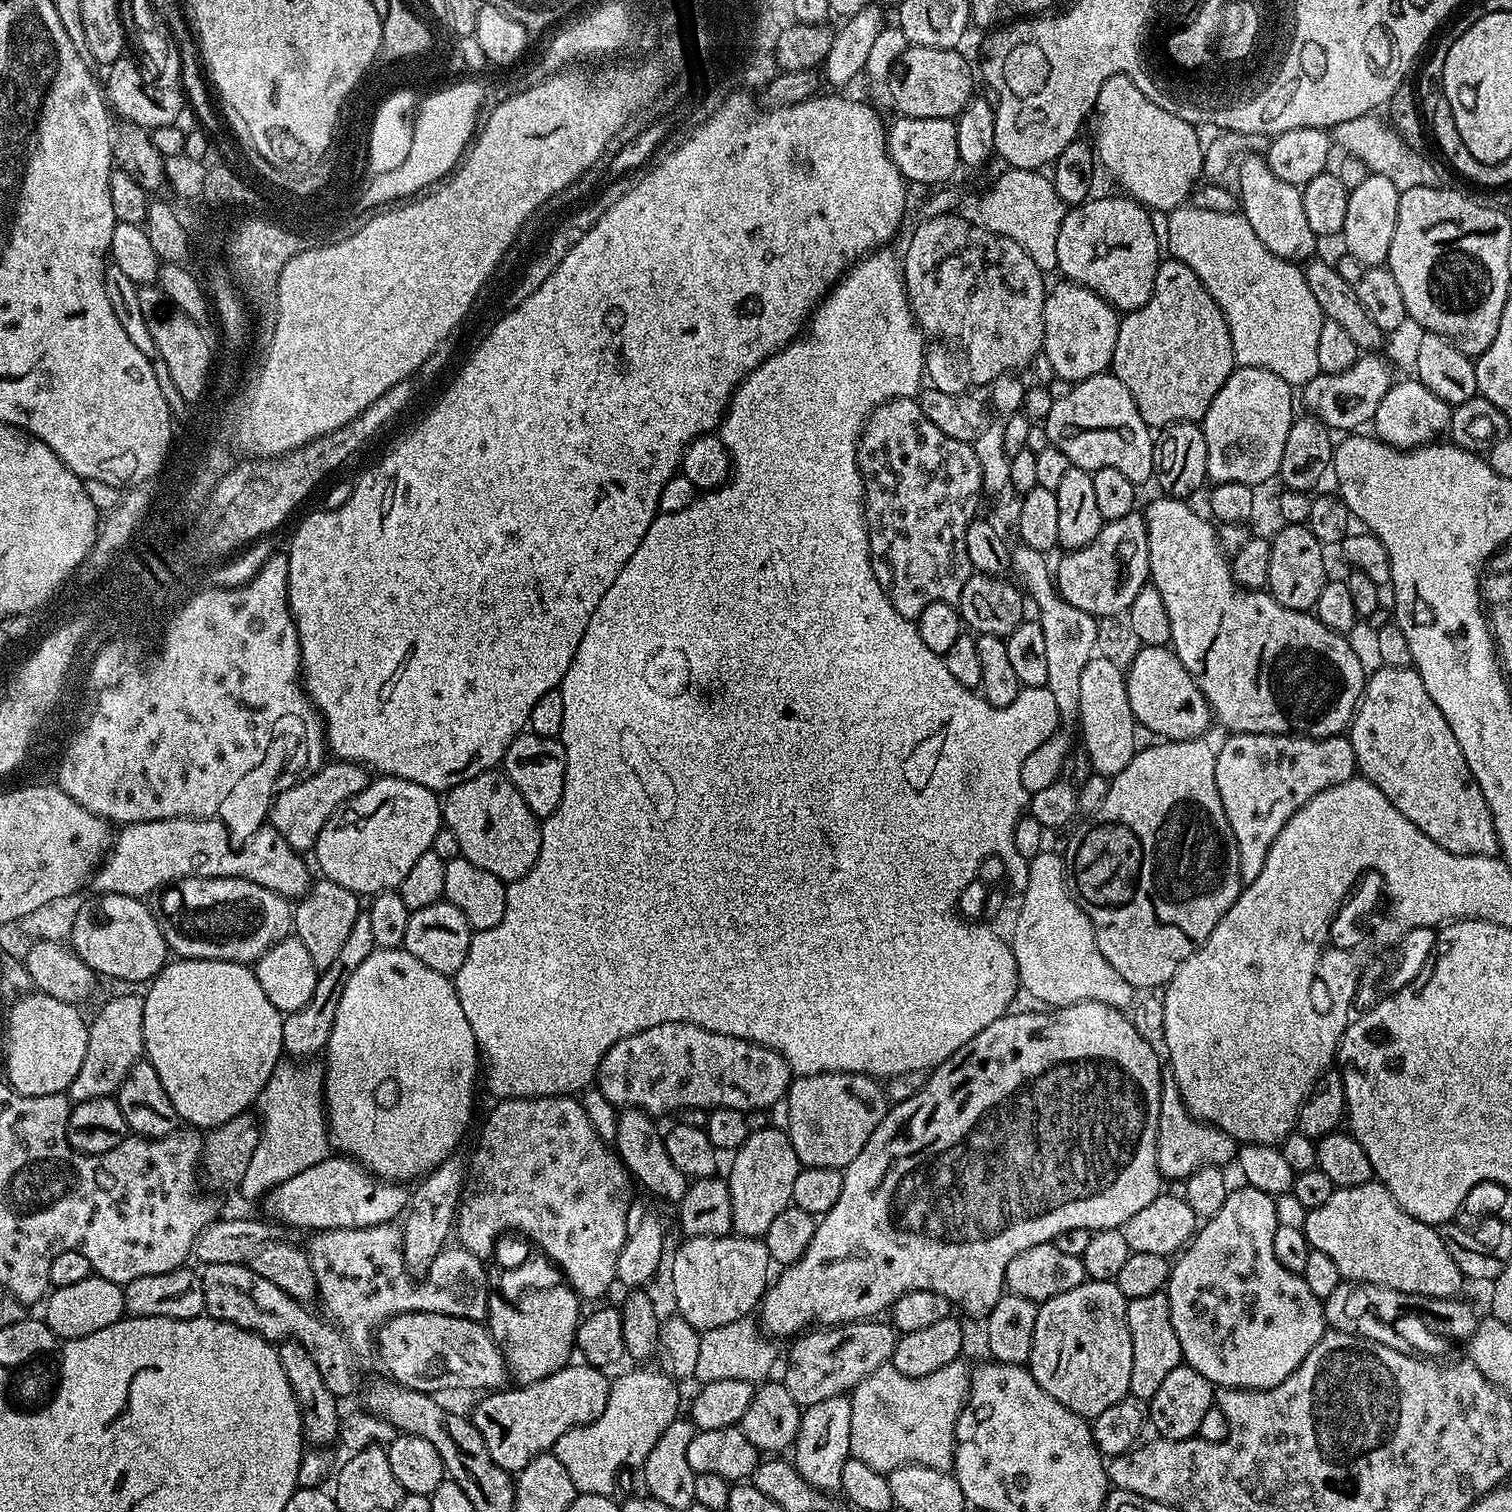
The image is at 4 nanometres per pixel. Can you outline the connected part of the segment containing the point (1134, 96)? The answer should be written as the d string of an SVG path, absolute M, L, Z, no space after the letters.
M1122 75L1112 76L1105 82L1094 112L1095 155L1131 199L1153 213L1168 214L1191 197L1198 176L1203 173L1203 148L1195 125L1150 102L1129 76Z

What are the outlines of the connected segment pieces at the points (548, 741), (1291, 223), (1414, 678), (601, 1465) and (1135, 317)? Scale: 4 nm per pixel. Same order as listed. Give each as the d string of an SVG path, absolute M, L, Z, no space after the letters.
M531 730L521 732L514 738L514 742L510 742L510 746L506 750L502 761L502 771L505 776L510 778L510 782L514 782L518 794L522 794L522 802L526 802L526 806L530 806L530 810L537 818L549 816L558 810L558 806L562 802L562 790L566 786L566 750L557 737L539 736Z
M1249 154L1239 161L1238 196L1246 222L1250 222L1250 227L1254 229L1254 234L1258 234L1266 250L1293 262L1304 262L1317 255L1318 237L1314 230L1310 230L1306 210L1302 210L1301 189L1290 182L1282 182L1282 178L1270 170L1263 155Z
M1380 666L1377 669L1373 676L1371 673L1367 677L1364 695L1346 732L1354 746L1357 773L1378 786L1378 790L1390 798L1392 805L1410 818L1426 838L1438 842L1442 850L1450 850L1450 854L1459 856L1496 856L1500 843L1490 806L1486 806L1486 798L1470 766L1466 766L1466 758L1458 746L1458 738L1454 738L1454 730L1450 730L1450 722L1446 722L1446 718L1442 718L1442 710L1434 706L1434 698L1430 698L1420 673L1412 666Z
M628 1372L609 1383L606 1410L594 1422L566 1430L550 1452L566 1466L577 1493L615 1497L620 1471L644 1465L654 1442L662 1438L662 1430L680 1415L680 1388L670 1377Z
M1161 259L1152 296L1138 310L1123 313L1110 365L1111 375L1117 376L1122 386L1130 390L1138 406L1138 414L1142 414L1153 430L1165 428L1168 424L1203 421L1206 410L1210 410L1210 402L1214 402L1214 394L1222 390L1235 364L1230 330L1218 302L1214 302L1206 286L1202 286L1198 274L1194 274L1186 262Z

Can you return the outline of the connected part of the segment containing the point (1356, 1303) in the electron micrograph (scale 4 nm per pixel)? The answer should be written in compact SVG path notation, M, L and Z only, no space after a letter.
M1342 1282L1338 1290L1334 1290L1334 1294L1330 1294L1330 1298L1322 1303L1324 1323L1331 1331L1366 1338L1370 1342L1382 1342L1382 1346L1403 1352L1410 1348L1408 1336L1402 1330L1407 1326L1409 1316L1414 1323L1420 1324L1412 1332L1411 1347L1428 1358L1443 1357L1440 1355L1447 1350L1448 1340L1471 1341L1478 1323L1478 1315L1464 1298L1439 1300L1429 1296L1411 1296L1408 1292L1383 1288L1377 1284Z

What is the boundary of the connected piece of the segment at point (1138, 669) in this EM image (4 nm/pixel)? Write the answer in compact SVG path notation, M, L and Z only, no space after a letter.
M1141 647L1127 665L1126 679L1133 718L1141 729L1149 728L1156 735L1153 737L1198 740L1208 727L1213 727L1212 708L1171 647Z

